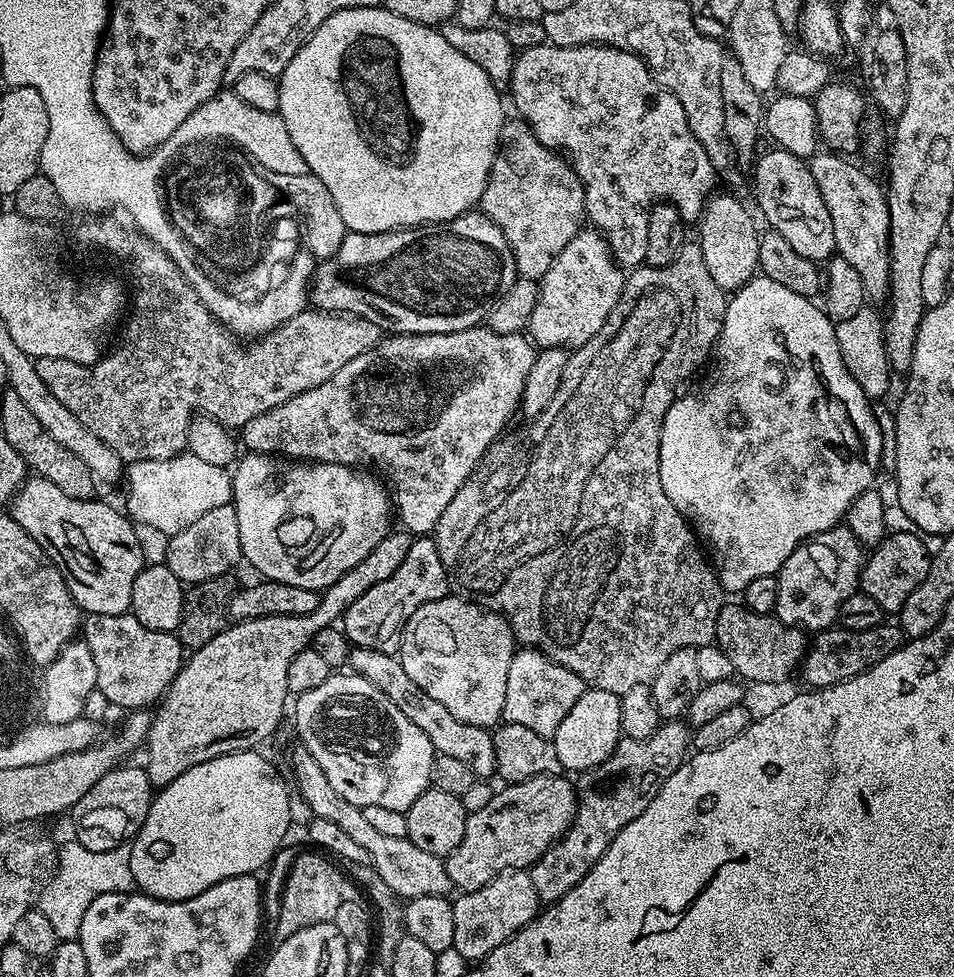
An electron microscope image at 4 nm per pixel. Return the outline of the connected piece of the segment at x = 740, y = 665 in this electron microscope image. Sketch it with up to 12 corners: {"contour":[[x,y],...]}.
{"contour":[[725,603],[715,644],[737,677],[780,684],[806,651],[801,629]]}

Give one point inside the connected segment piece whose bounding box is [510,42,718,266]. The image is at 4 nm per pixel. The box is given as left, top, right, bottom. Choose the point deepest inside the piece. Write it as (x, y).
(626, 137)

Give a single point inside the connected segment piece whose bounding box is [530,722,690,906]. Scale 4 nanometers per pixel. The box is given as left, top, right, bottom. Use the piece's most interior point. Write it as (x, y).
(609, 796)

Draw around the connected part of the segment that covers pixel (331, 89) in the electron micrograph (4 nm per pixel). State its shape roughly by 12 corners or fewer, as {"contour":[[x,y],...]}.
{"contour":[[330,14],[278,115],[349,232],[479,205],[501,89],[433,25]]}

